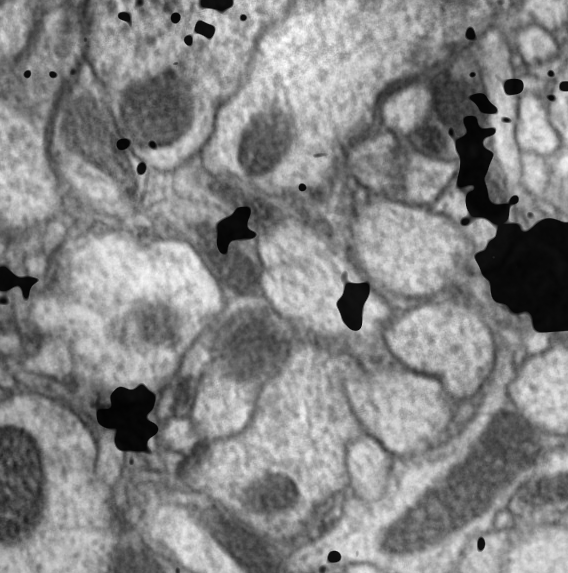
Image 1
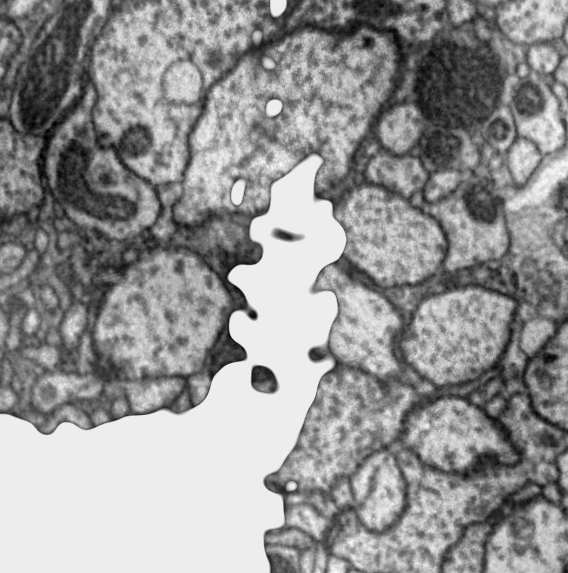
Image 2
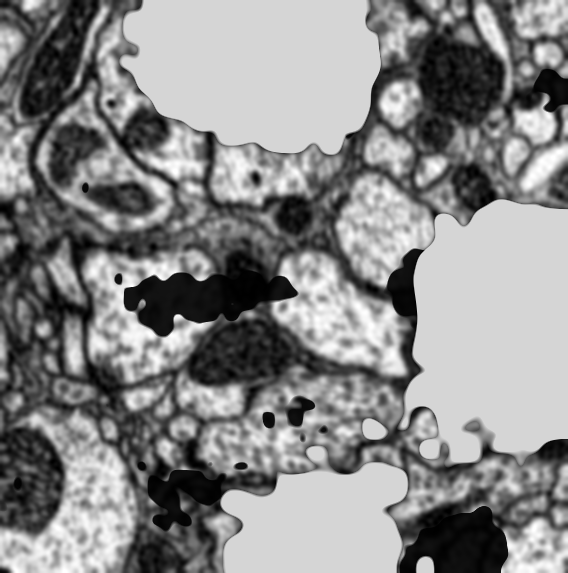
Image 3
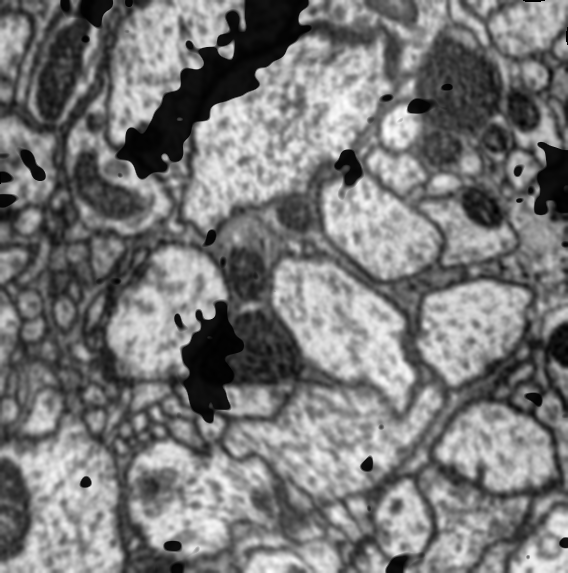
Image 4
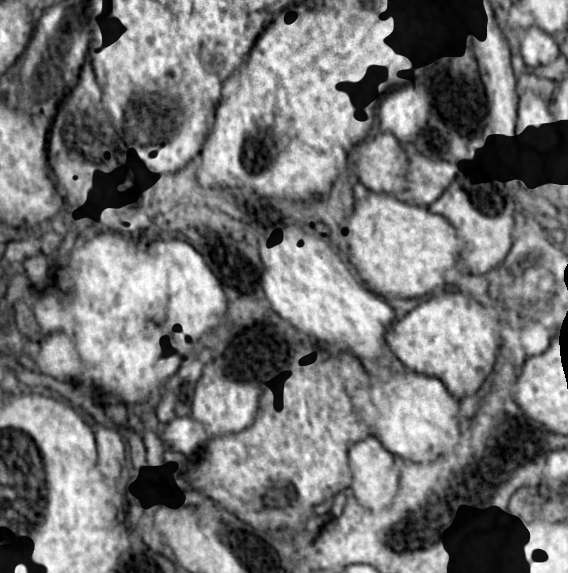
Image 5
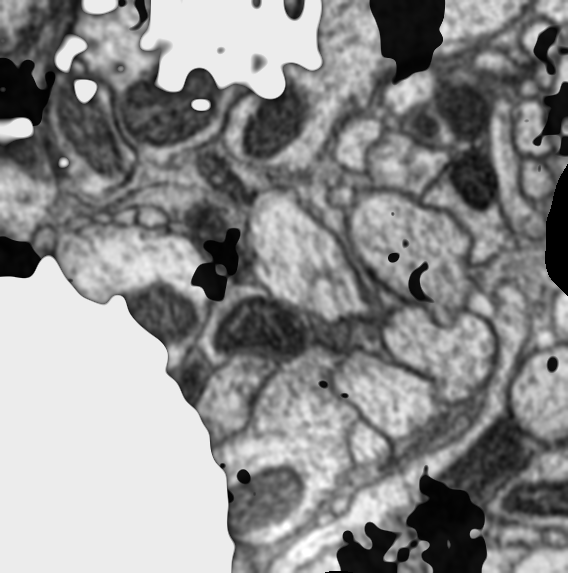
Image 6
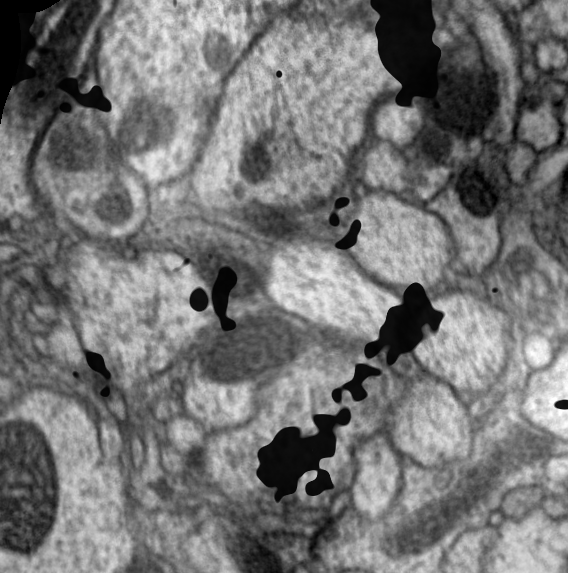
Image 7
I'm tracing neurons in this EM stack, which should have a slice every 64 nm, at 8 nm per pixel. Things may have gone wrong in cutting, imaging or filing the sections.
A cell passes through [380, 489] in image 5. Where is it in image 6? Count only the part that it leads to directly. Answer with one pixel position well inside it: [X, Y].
[368, 445]

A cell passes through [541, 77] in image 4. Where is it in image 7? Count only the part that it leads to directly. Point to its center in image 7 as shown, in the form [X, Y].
[552, 56]

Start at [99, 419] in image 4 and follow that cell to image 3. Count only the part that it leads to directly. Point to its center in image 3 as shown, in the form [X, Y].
[110, 429]

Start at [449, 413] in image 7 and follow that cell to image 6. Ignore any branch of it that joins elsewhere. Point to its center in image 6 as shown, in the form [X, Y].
[392, 398]

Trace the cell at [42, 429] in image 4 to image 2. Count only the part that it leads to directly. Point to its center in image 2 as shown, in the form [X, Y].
[55, 389]

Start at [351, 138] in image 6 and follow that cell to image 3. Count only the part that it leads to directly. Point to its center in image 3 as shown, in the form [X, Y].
[394, 154]

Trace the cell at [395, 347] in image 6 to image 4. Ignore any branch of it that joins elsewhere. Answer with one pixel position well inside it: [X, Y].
[470, 327]

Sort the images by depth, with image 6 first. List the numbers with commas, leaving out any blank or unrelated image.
6, 1, 5, 7, 3, 2, 4

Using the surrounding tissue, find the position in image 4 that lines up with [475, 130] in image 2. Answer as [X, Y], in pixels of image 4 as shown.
[472, 136]

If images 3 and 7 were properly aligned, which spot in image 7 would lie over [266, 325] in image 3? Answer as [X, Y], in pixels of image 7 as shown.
[274, 315]

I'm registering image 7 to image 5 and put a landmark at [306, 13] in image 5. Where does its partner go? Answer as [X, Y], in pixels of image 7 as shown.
[299, 16]

